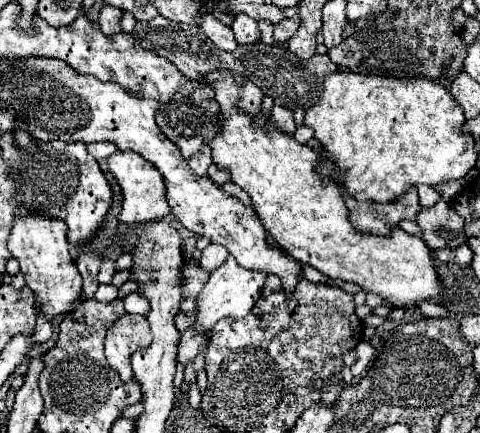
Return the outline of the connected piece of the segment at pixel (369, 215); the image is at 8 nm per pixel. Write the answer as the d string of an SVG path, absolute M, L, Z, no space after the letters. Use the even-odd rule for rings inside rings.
M413 186L411 190L407 190L407 194L403 194L403 198L399 198L399 202L383 202L383 204L359 202L353 200L347 192L343 192L343 200L349 210L351 224L357 230L375 232L375 234L389 234L389 230L397 226L399 220L403 218L415 220L419 212L419 198Z

